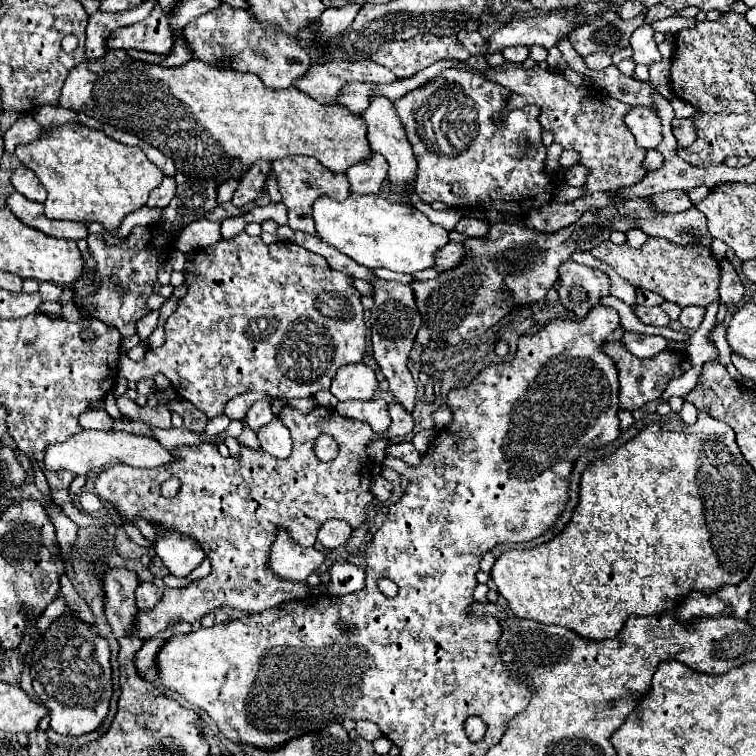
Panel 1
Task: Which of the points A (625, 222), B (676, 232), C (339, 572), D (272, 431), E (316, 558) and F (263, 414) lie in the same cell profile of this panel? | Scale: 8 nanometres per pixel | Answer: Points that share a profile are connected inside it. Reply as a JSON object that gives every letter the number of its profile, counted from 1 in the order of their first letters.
{"A":1,"B":1,"C":2,"D":3,"E":4,"F":5}

